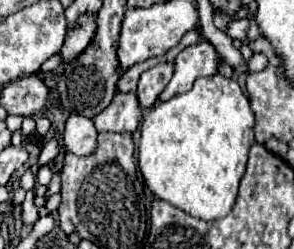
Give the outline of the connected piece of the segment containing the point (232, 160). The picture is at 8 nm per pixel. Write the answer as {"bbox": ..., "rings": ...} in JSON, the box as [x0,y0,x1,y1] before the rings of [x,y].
{"bbox":[138,75,254,219],"rings":[[[222,75],[202,77],[194,83],[188,93],[176,95],[170,101],[158,101],[144,113],[142,137],[138,145],[138,167],[146,179],[150,191],[176,205],[184,213],[198,219],[220,219],[228,215],[234,205],[240,177],[244,175],[248,151],[254,143],[254,115],[250,111],[248,99],[234,79]]]}

